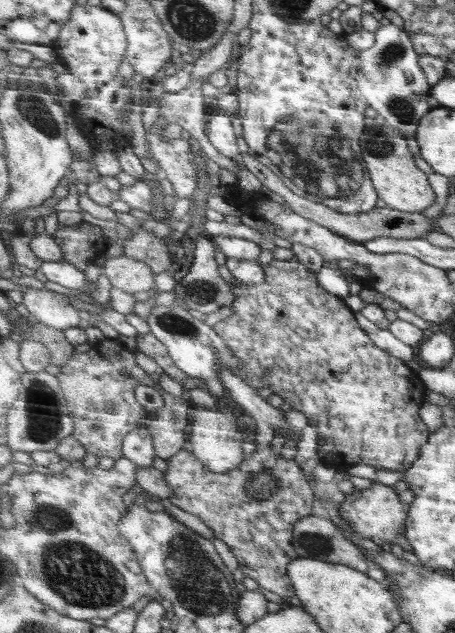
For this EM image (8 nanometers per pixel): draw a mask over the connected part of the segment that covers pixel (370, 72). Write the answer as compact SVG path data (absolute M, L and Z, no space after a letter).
M392 23L381 26L376 45L363 50L359 57L357 80L370 106L385 118L386 123L398 128L404 137L416 138L422 118L434 109L428 101L433 87L422 67L421 55L412 36L404 27Z

